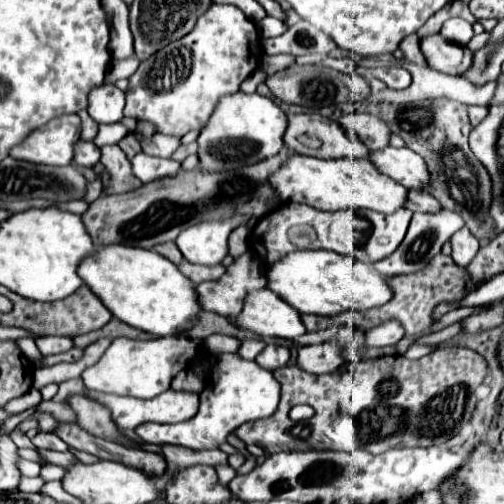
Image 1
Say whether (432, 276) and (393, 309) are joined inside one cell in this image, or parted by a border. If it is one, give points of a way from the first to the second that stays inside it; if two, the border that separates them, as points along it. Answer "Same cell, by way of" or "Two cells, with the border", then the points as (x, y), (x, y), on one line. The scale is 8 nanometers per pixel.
Same cell, by way of (408, 283)

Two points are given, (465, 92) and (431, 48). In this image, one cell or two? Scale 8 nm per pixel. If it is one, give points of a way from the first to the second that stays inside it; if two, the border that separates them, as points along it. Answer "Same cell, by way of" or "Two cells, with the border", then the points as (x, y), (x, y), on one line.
Two cells, with the border (420, 39), (422, 54), (426, 62), (429, 63), (430, 68), (450, 76), (461, 76)

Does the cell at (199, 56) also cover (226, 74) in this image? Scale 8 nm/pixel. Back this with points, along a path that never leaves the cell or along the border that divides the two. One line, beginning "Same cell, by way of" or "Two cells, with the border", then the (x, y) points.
Same cell, by way of (203, 47)

